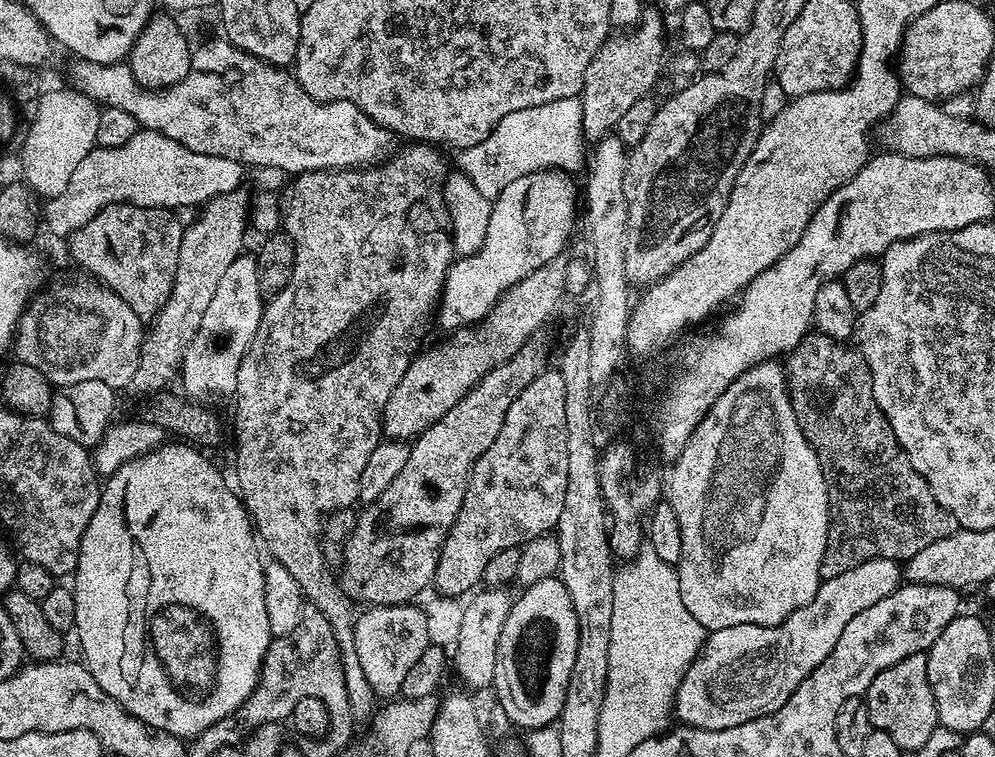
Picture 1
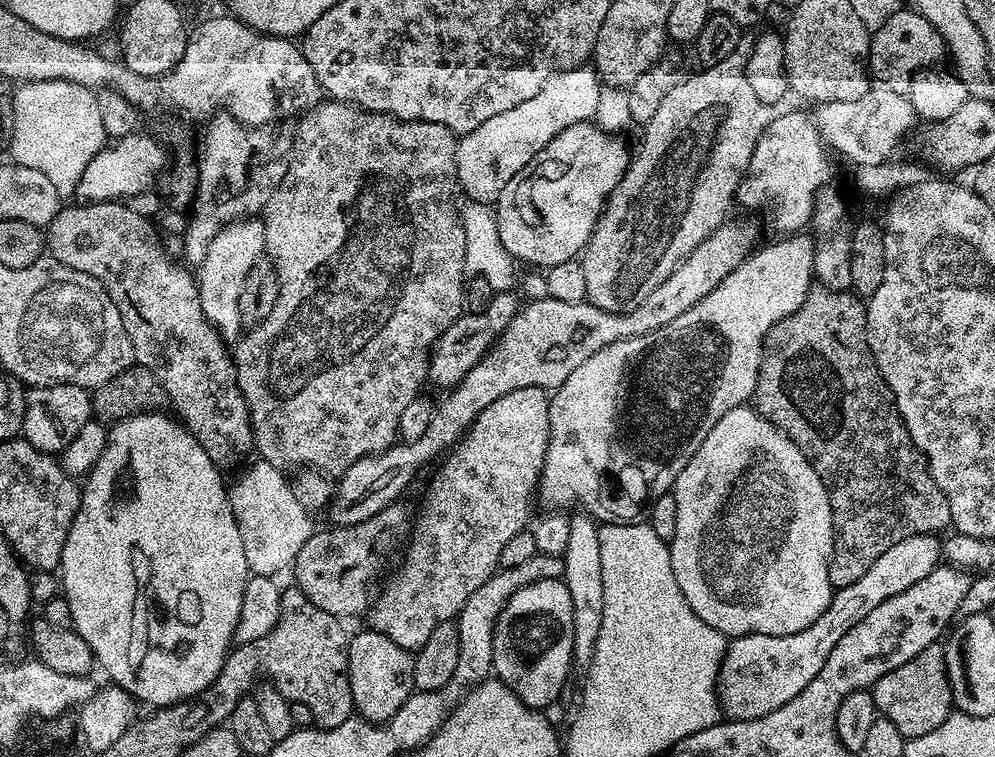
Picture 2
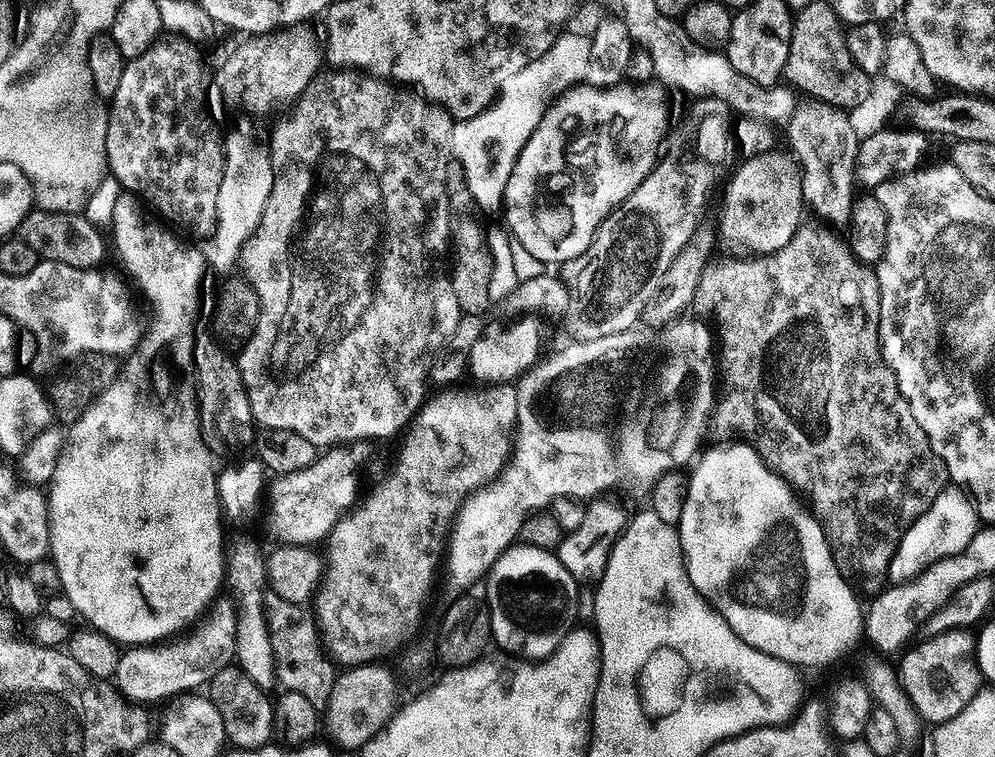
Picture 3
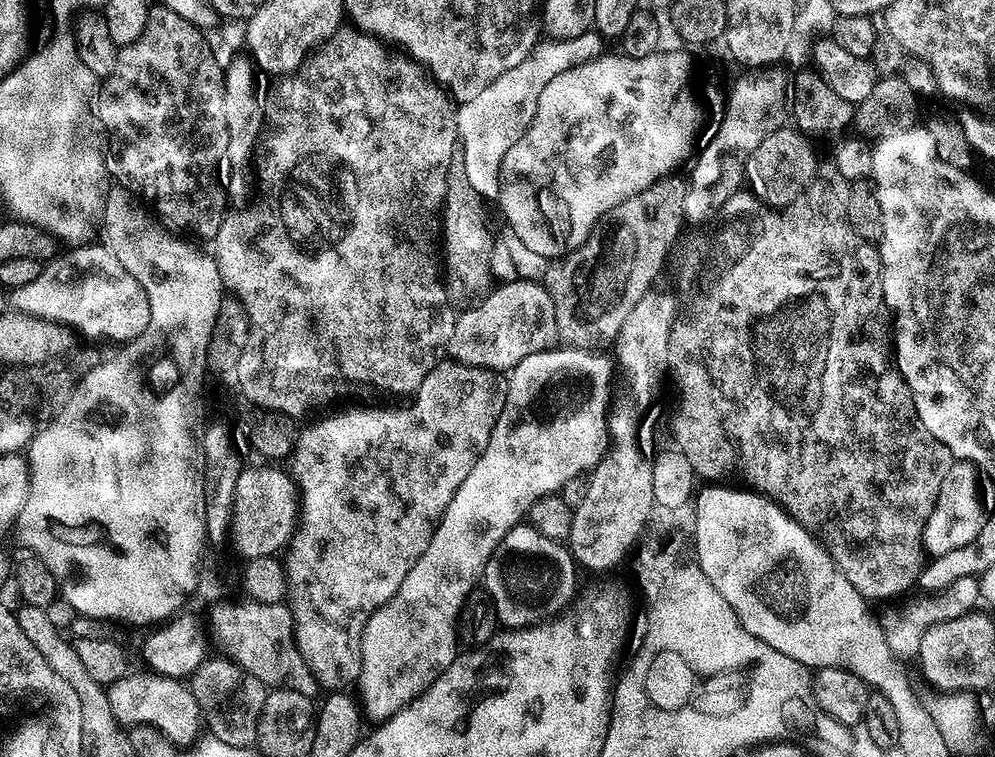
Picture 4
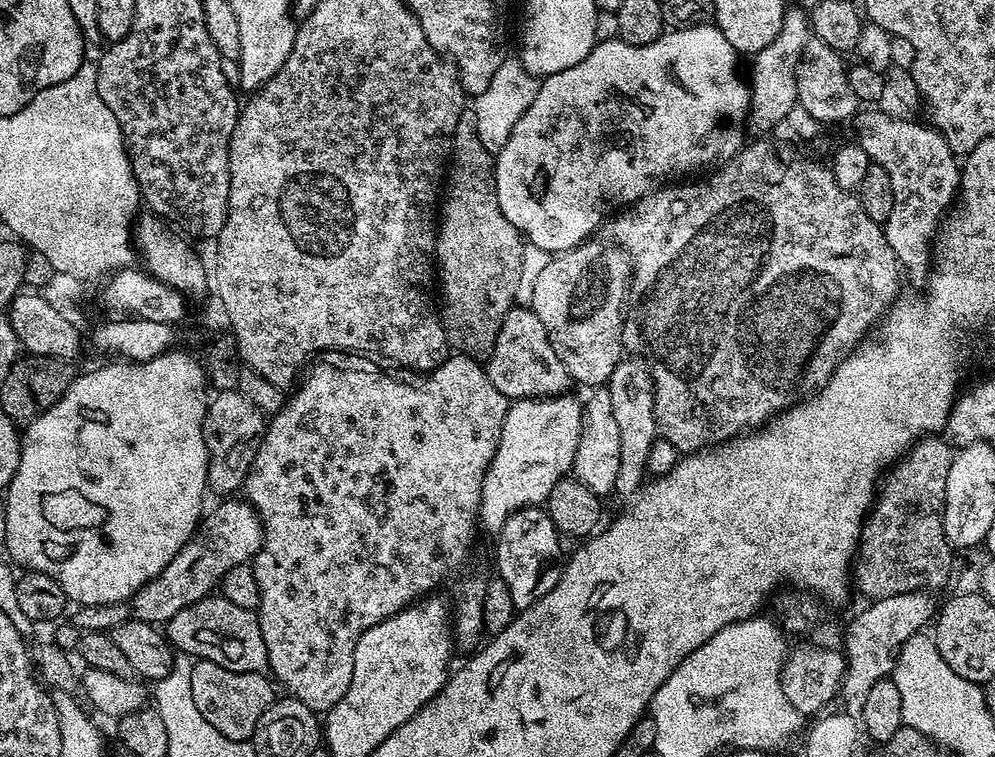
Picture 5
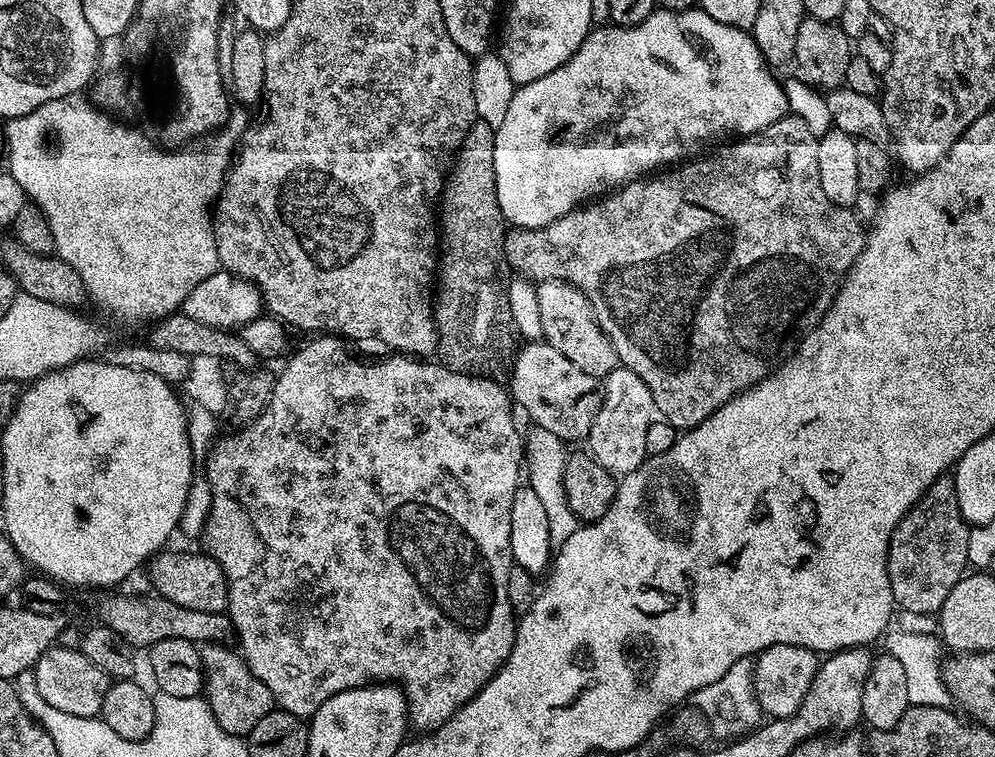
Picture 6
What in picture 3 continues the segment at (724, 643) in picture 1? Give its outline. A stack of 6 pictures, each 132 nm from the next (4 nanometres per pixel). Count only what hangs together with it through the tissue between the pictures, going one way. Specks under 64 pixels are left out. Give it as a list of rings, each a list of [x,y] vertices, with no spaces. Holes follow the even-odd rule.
[[[958,486],[944,487],[938,498],[934,498],[930,510],[926,510],[904,531],[904,536],[896,547],[896,553],[888,563],[887,579],[890,578],[892,584],[903,584],[905,580],[913,580],[934,562],[958,554],[958,550],[966,550],[977,527],[976,509],[964,490]]]

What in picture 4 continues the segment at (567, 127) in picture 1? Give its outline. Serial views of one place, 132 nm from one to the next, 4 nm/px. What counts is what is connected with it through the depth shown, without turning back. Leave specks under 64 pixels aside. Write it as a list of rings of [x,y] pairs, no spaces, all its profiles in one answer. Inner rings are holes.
[[[595,30],[585,33],[579,41],[541,42],[533,47],[531,54],[522,62],[513,69],[506,70],[505,74],[496,78],[490,86],[486,86],[473,101],[457,107],[456,133],[464,152],[466,176],[470,186],[473,186],[485,200],[499,197],[501,160],[533,121],[538,98],[546,88],[546,83],[565,70],[573,69],[574,66],[603,55],[606,44],[605,37]]]

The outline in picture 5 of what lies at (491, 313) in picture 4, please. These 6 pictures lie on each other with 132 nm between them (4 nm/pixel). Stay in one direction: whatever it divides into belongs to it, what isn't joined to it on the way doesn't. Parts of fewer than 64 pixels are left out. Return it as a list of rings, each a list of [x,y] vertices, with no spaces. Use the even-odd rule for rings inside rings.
[[[513,306],[506,314],[500,333],[496,336],[496,345],[487,357],[486,371],[490,382],[494,382],[500,393],[512,402],[521,398],[555,396],[569,391],[570,377],[566,366],[562,366],[546,334],[546,326],[542,326],[536,313],[528,306]]]

